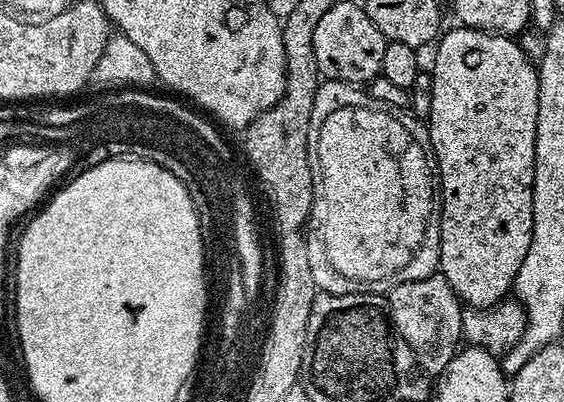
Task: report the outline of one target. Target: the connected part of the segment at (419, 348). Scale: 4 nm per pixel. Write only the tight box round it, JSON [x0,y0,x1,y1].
[386,272,465,376]

